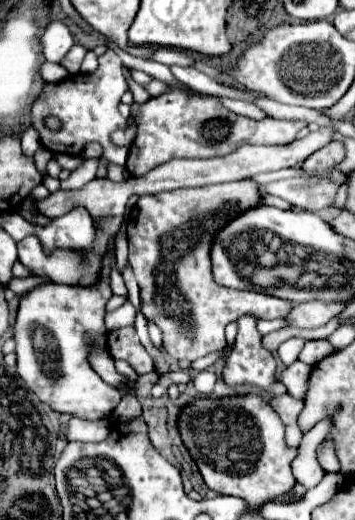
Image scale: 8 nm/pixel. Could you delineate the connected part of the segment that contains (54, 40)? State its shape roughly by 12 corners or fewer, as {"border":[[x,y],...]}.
{"border":[[52,21],[44,35],[44,57],[60,63],[74,45],[68,25]]}

